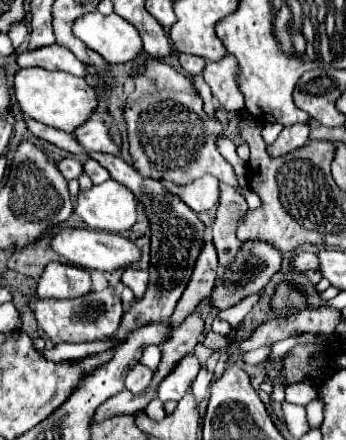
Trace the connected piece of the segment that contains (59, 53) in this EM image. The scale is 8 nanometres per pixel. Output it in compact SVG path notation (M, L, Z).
M60 44L18 52L16 64L20 68L40 66L40 68L46 68L46 70L64 70L64 72L70 72L70 74L82 76L82 78L90 76L88 66L82 64L78 58L74 58L74 54L70 54L70 50L66 50Z

